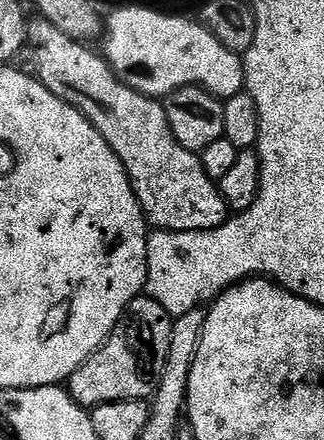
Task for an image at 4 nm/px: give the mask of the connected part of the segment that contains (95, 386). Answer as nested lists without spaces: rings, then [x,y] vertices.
[[[149,297],[133,299],[128,311],[113,335],[70,374],[68,390],[81,407],[93,409],[121,399],[149,400],[158,389],[172,337],[172,317],[164,305]]]

